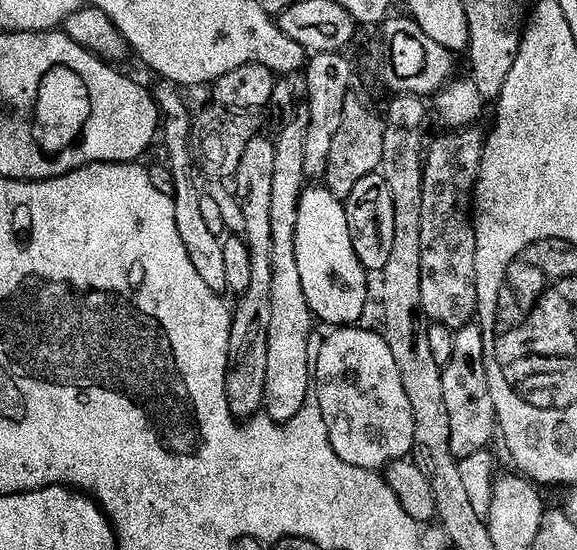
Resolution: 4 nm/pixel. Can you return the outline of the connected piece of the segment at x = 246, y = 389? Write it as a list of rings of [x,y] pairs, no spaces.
[[[257,134],[245,146],[245,150],[241,154],[241,162],[237,166],[233,177],[233,185],[235,184],[235,200],[239,203],[239,216],[243,219],[243,236],[247,248],[251,252],[251,261],[253,262],[253,279],[249,281],[249,290],[245,290],[238,297],[239,305],[234,305],[233,315],[231,318],[231,333],[229,334],[229,350],[227,351],[227,402],[232,416],[236,418],[251,418],[255,411],[263,408],[263,395],[265,394],[265,369],[269,362],[269,346],[267,335],[269,334],[269,314],[271,313],[271,291],[273,290],[273,217],[272,217],[272,199],[273,199],[273,161],[275,159],[275,141],[268,138],[266,140],[263,134]]]

